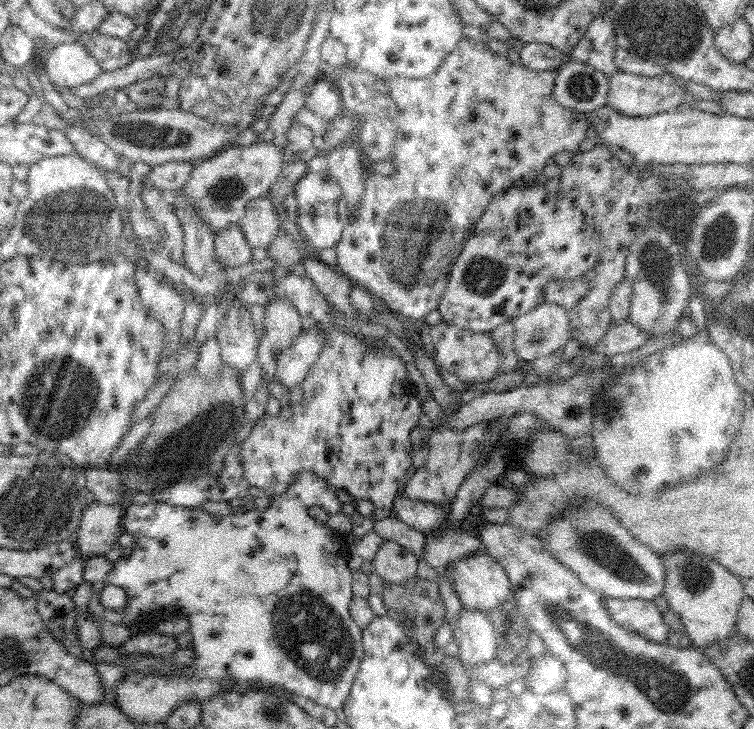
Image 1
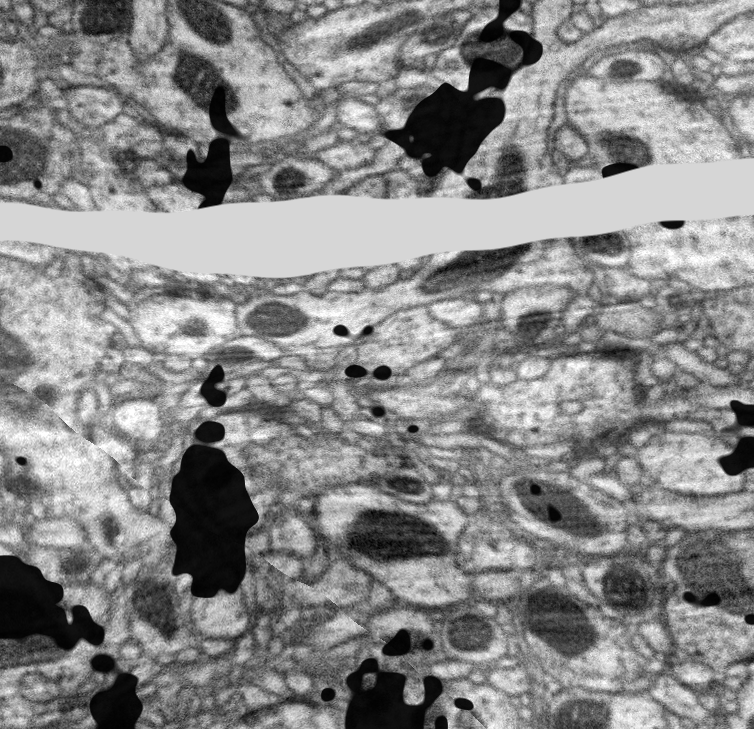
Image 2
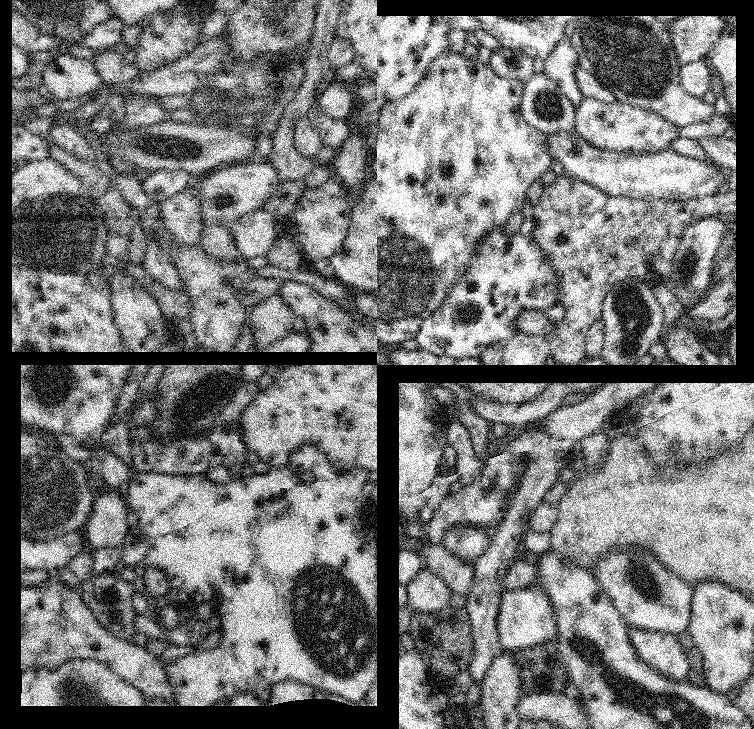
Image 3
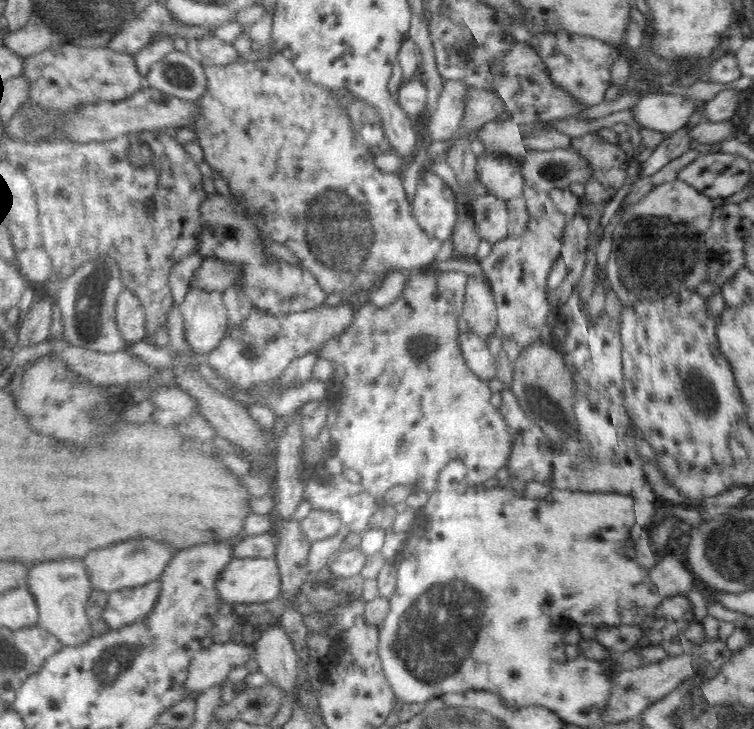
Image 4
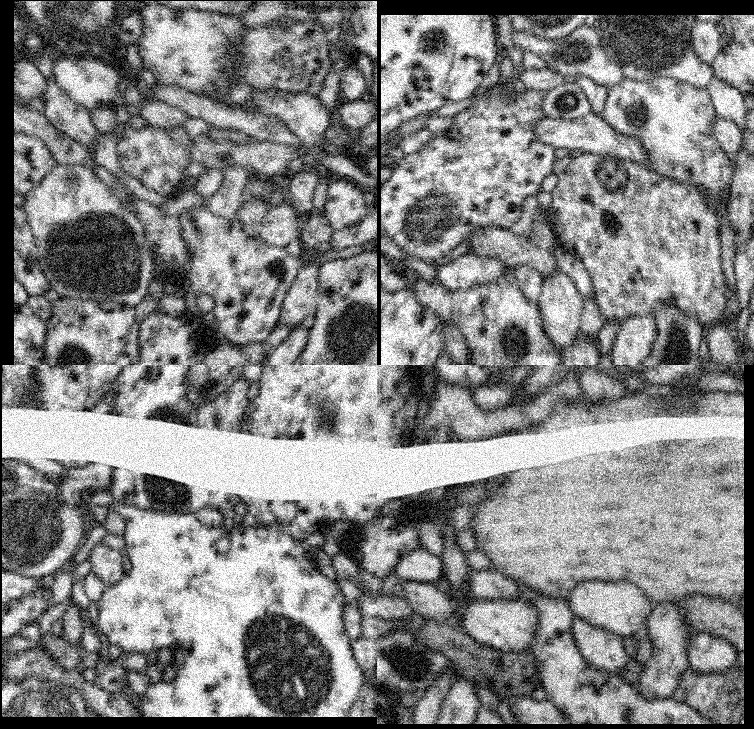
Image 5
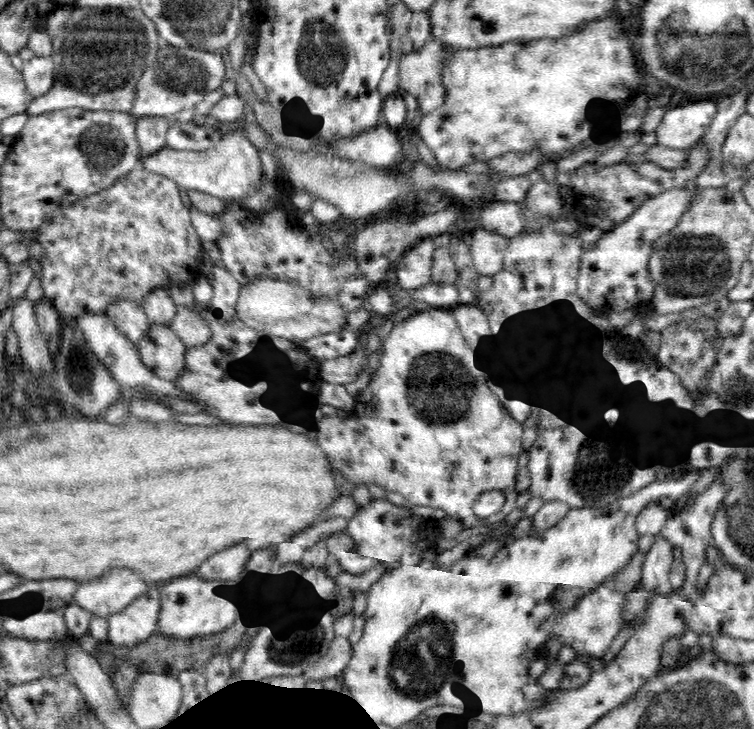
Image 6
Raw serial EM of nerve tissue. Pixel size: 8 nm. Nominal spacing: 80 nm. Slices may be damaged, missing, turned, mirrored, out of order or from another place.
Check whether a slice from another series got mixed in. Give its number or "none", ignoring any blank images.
2

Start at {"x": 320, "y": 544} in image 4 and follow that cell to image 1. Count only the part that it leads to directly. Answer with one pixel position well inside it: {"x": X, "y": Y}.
{"x": 395, "y": 528}

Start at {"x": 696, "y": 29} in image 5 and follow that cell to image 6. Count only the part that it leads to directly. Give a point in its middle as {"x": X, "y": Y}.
{"x": 36, "y": 73}

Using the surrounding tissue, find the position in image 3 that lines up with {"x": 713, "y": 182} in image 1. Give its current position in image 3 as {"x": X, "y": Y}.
{"x": 680, "y": 212}

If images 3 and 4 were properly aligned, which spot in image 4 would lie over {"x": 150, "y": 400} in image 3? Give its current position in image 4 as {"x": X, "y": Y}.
{"x": 600, "y": 411}

